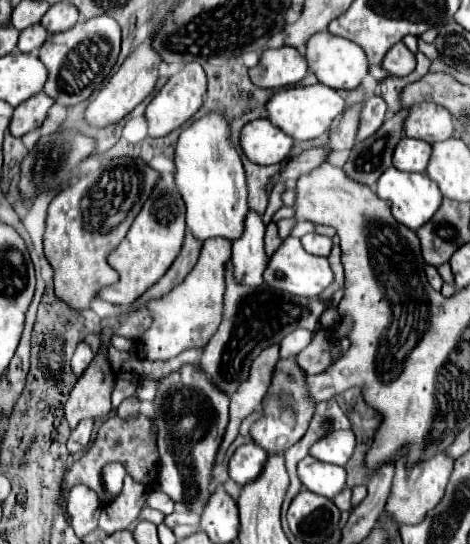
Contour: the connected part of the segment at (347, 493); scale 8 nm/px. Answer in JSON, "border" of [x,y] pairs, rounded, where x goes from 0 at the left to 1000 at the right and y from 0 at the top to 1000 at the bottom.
{"border":[[[734,895],[721,910],[713,910],[713,917],[709,917],[709,921],[717,925],[721,939],[747,939],[747,899],[743,899],[743,895]]]}

